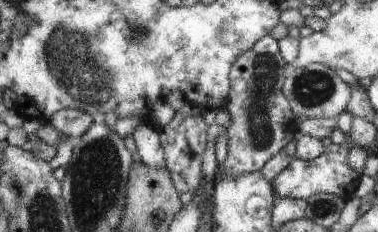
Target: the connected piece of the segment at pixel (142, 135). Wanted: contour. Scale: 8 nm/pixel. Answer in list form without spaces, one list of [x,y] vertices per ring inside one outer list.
[[[139,123],[135,127],[132,137],[135,139],[137,151],[145,165],[149,165],[155,170],[166,167],[163,147],[159,145],[158,130],[153,124]]]

